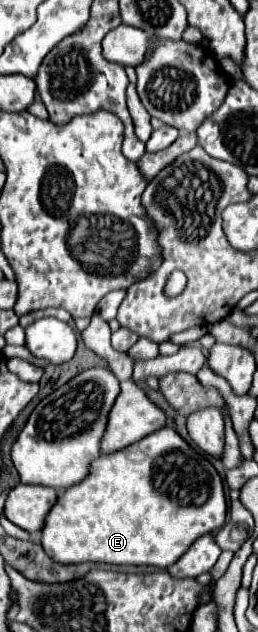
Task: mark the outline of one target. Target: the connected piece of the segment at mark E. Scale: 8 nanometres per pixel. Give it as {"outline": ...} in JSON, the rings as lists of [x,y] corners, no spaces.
{"outline":[[[162,427],[122,451],[94,459],[86,479],[58,495],[44,519],[40,543],[48,557],[60,565],[108,563],[168,569],[198,537],[218,531],[224,521],[226,499],[218,471],[172,427]]]}

